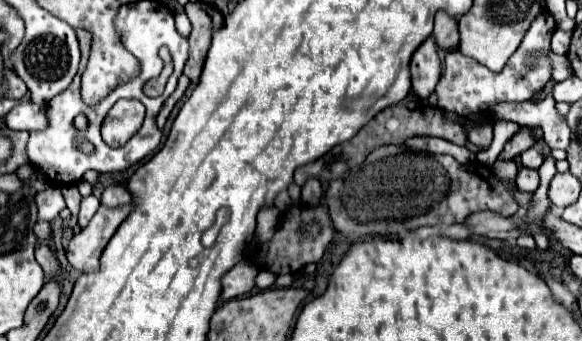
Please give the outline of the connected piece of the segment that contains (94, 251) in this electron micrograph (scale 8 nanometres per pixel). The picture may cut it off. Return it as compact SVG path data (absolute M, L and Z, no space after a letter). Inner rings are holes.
M132 204L120 206L120 208L100 206L92 222L72 236L66 250L68 262L82 273L99 270L102 250L106 248L108 240L114 236L118 226L126 220L130 210L132 210Z

